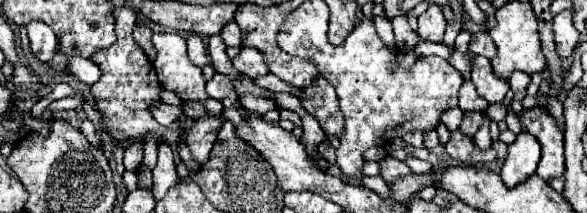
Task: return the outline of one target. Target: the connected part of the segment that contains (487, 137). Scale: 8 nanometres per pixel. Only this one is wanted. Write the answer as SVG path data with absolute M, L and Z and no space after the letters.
M483 112L483 116L485 116L485 120L483 120L483 124L481 124L481 128L477 130L477 134L473 136L473 140L475 140L475 144L477 146L481 146L481 148L485 148L485 146L491 146L493 144L493 140L491 140L491 134L489 134L489 118L487 118L487 114Z

